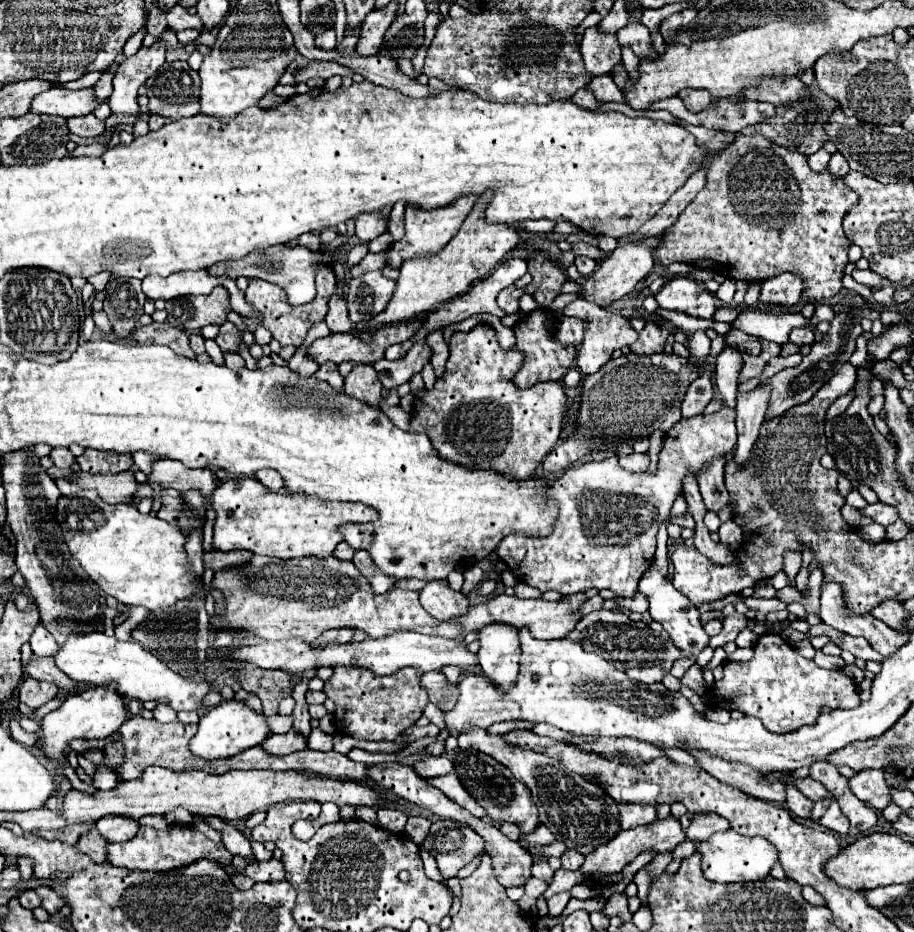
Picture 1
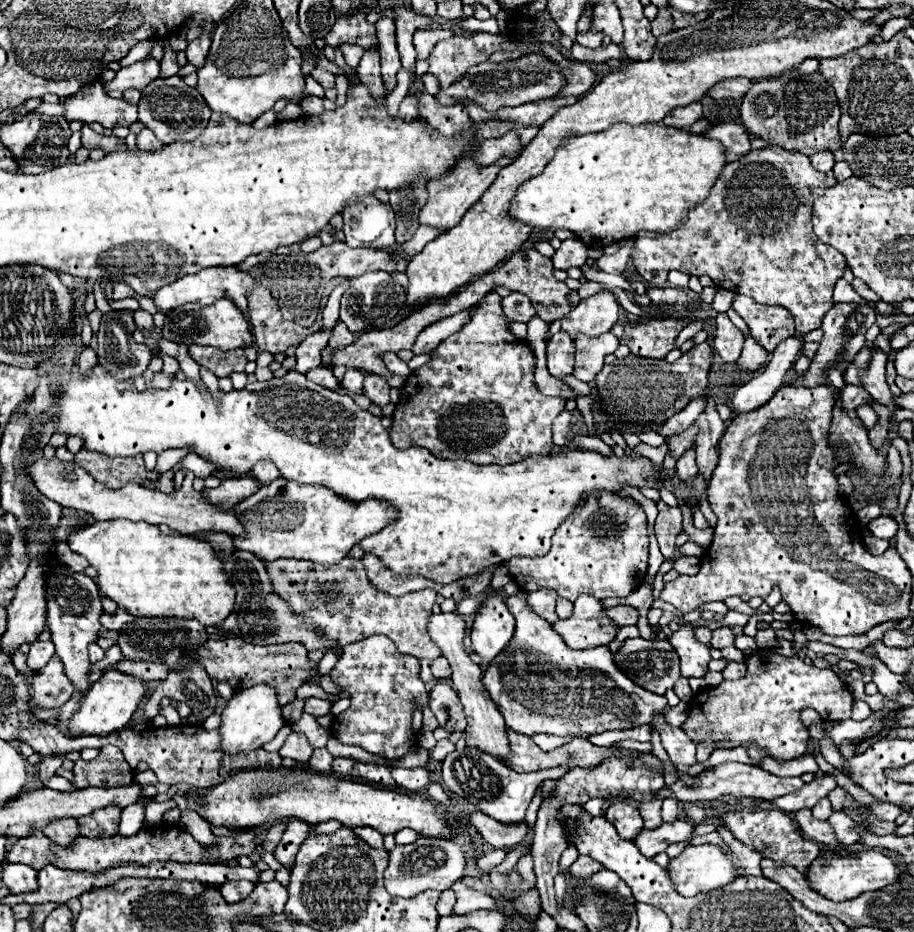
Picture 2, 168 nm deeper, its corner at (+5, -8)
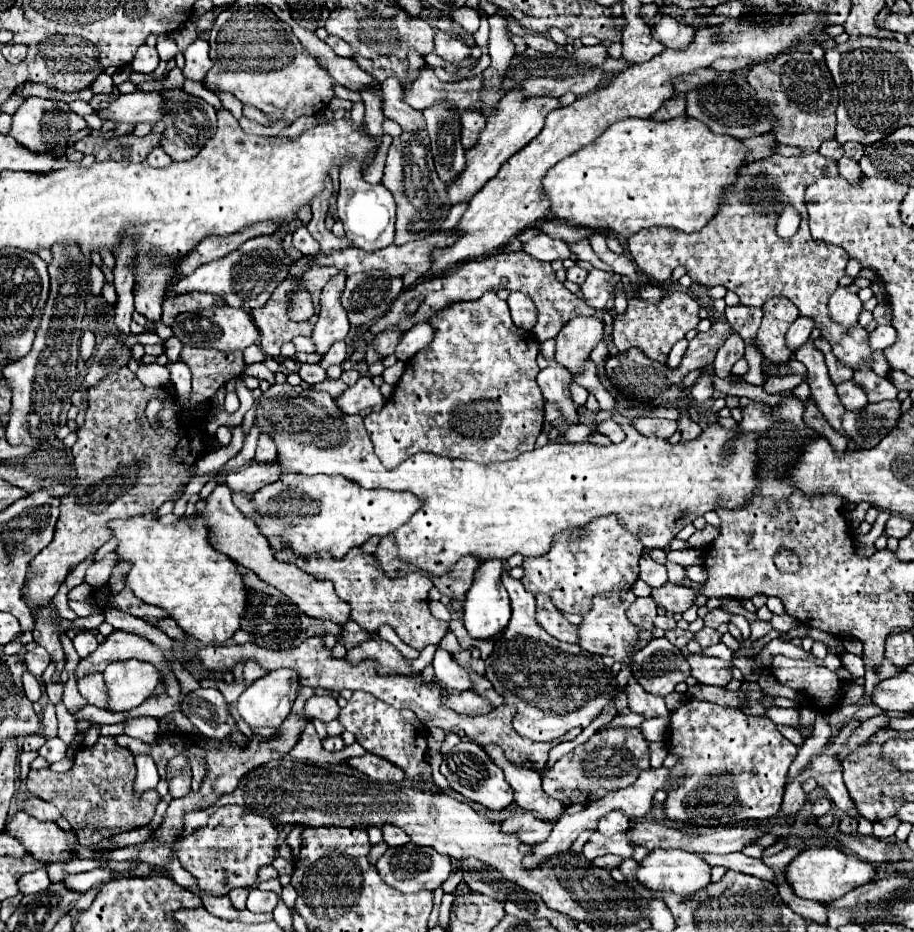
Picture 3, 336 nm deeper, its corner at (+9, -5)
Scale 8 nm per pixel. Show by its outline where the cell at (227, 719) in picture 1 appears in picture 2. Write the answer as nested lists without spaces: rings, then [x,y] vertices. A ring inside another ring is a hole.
[[[257,684],[257,686],[237,692],[229,700],[221,718],[223,718],[223,724],[219,728],[221,750],[229,752],[229,754],[251,752],[255,748],[261,748],[265,742],[271,742],[275,738],[275,734],[285,726],[285,720],[281,714],[281,704],[277,702],[277,690],[269,684]]]

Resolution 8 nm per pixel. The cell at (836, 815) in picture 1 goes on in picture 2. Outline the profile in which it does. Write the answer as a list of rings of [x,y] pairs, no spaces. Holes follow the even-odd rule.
[[[833,812],[831,818],[829,818],[839,842],[851,846],[851,844],[857,844],[859,838],[861,838],[861,826],[855,818],[847,816],[845,812]]]

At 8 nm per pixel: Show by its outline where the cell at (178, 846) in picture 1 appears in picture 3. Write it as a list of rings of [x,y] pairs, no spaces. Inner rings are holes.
[[[17,811],[9,819],[5,831],[17,837],[33,857],[45,861],[45,867],[75,857],[73,845],[77,843],[77,837],[73,831],[63,831],[57,823],[37,821],[25,811]]]

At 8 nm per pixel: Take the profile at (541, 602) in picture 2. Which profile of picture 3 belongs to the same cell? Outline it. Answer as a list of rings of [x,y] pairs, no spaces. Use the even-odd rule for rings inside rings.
[[[543,593],[535,595],[537,599],[537,621],[541,627],[545,627],[553,637],[561,639],[561,641],[569,641],[569,643],[577,643],[577,627],[571,625],[561,613],[559,609],[553,605],[553,601],[549,601]]]

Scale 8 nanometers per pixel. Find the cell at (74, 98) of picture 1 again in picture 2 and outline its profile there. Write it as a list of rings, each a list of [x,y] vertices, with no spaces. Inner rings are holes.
[[[85,84],[73,98],[65,102],[65,118],[67,120],[81,120],[83,124],[99,122],[103,128],[117,128],[117,126],[131,126],[139,120],[137,106],[123,100],[111,98],[103,94],[103,84]]]

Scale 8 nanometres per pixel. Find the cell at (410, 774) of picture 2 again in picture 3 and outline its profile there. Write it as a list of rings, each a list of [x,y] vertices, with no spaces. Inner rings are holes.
[[[367,753],[365,757],[351,757],[347,763],[351,767],[355,767],[357,771],[369,775],[373,781],[379,781],[379,783],[401,783],[401,781],[405,781],[405,773],[397,765],[385,761],[377,755],[371,755],[371,753]]]

